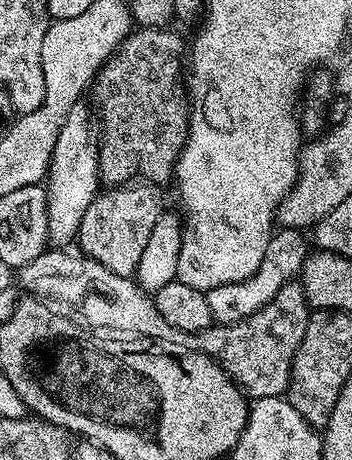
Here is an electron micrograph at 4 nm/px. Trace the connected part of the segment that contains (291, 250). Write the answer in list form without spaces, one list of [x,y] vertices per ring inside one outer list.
[[[281,227],[271,236],[266,244],[263,258],[258,269],[247,279],[224,286],[212,287],[205,293],[207,306],[210,307],[212,319],[219,324],[233,324],[244,317],[250,317],[262,306],[273,300],[274,296],[286,283],[293,281],[300,273],[300,268],[308,253],[308,246],[299,229]]]

